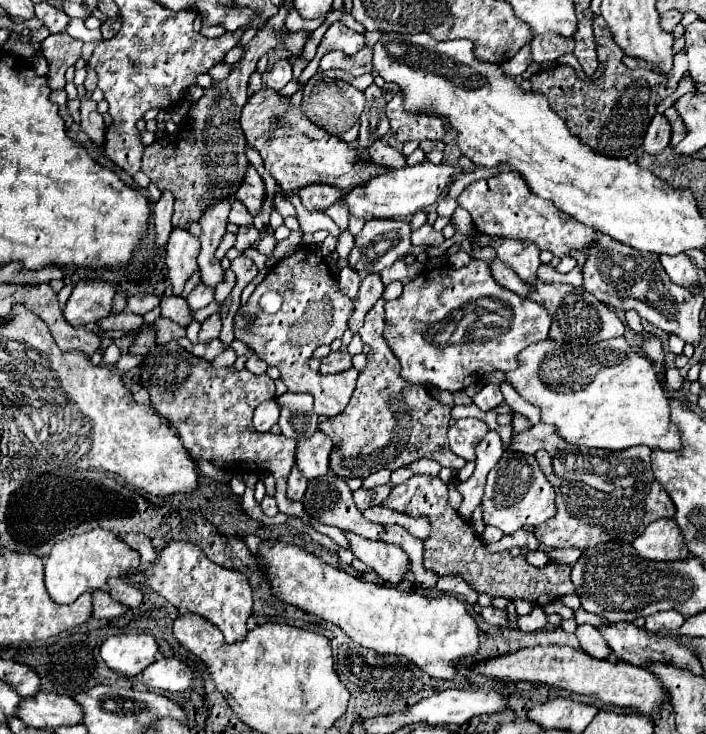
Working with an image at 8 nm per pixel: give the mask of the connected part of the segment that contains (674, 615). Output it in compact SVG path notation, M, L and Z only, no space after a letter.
M663 611L663 613L655 613L655 615L649 615L645 619L645 627L647 631L667 631L667 633L677 633L679 627L683 625L685 617L679 615L679 611Z

